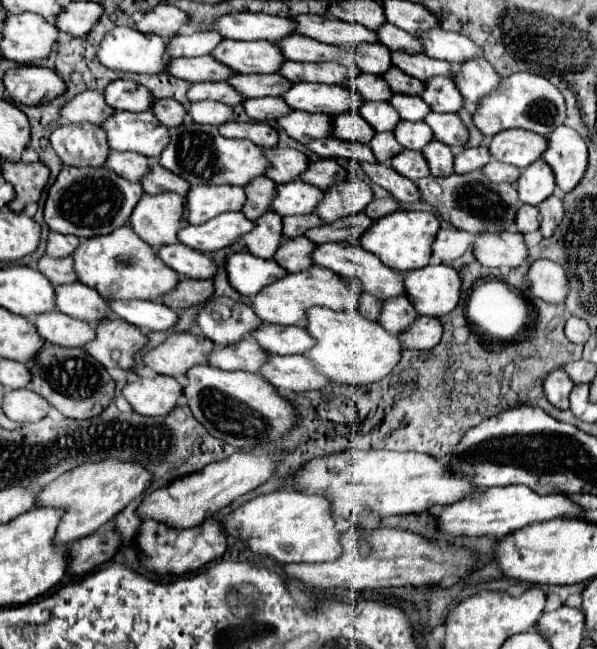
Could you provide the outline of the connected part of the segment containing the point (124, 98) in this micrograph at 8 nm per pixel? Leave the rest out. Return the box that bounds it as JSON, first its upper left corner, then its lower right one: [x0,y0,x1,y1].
[105,80,153,112]

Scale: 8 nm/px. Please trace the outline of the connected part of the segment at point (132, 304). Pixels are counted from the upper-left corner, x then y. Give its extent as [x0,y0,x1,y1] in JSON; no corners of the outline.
[109,300,177,332]

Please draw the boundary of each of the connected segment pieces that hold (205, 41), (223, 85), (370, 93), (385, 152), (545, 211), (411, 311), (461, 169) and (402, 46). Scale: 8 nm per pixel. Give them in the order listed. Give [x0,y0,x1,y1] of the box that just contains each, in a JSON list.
[[167,32,223,58],[187,82,245,106],[345,74,393,102],[369,132,403,162],[539,196,563,238],[379,294,417,334],[453,146,491,174],[375,24,421,52]]

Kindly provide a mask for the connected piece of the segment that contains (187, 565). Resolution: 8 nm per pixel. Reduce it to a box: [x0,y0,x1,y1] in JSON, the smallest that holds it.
[137,518,229,574]

